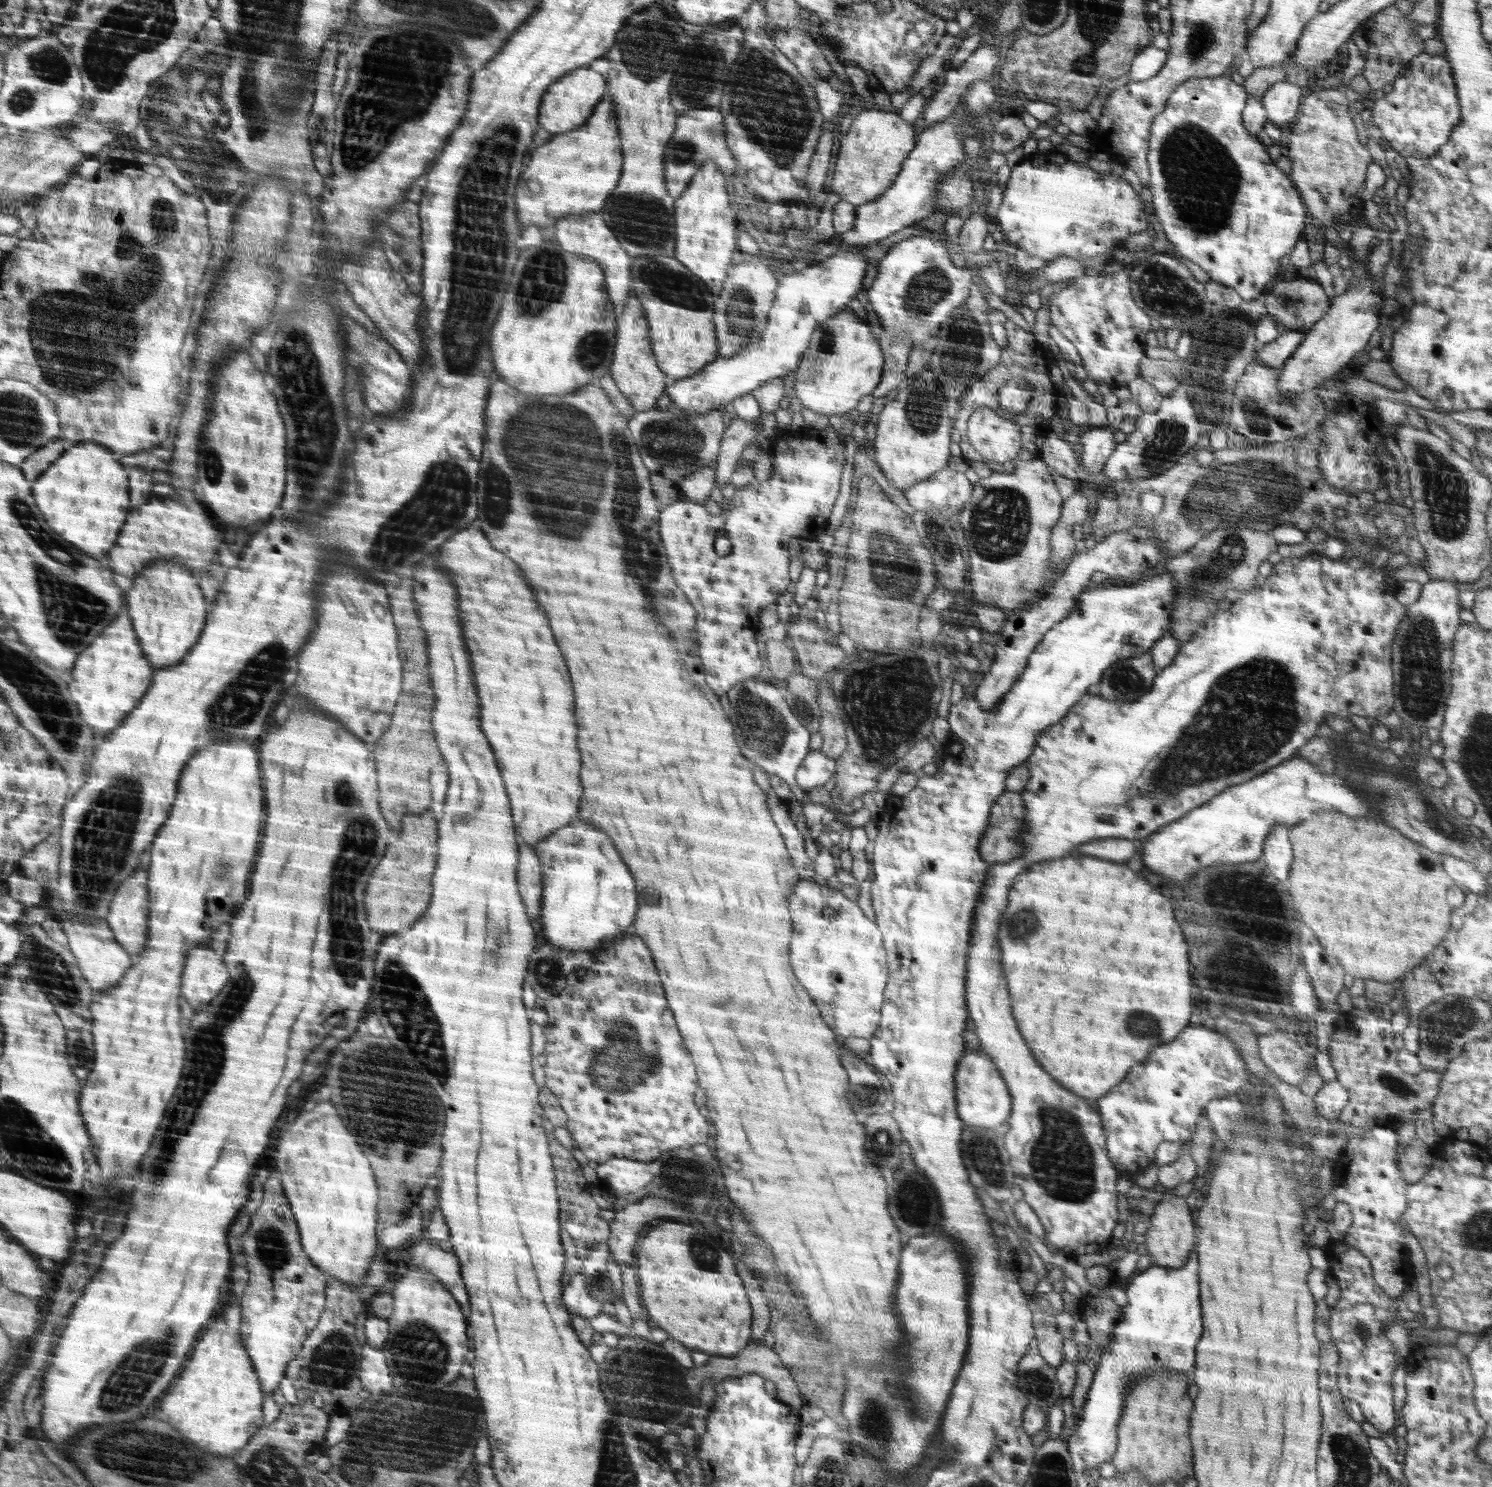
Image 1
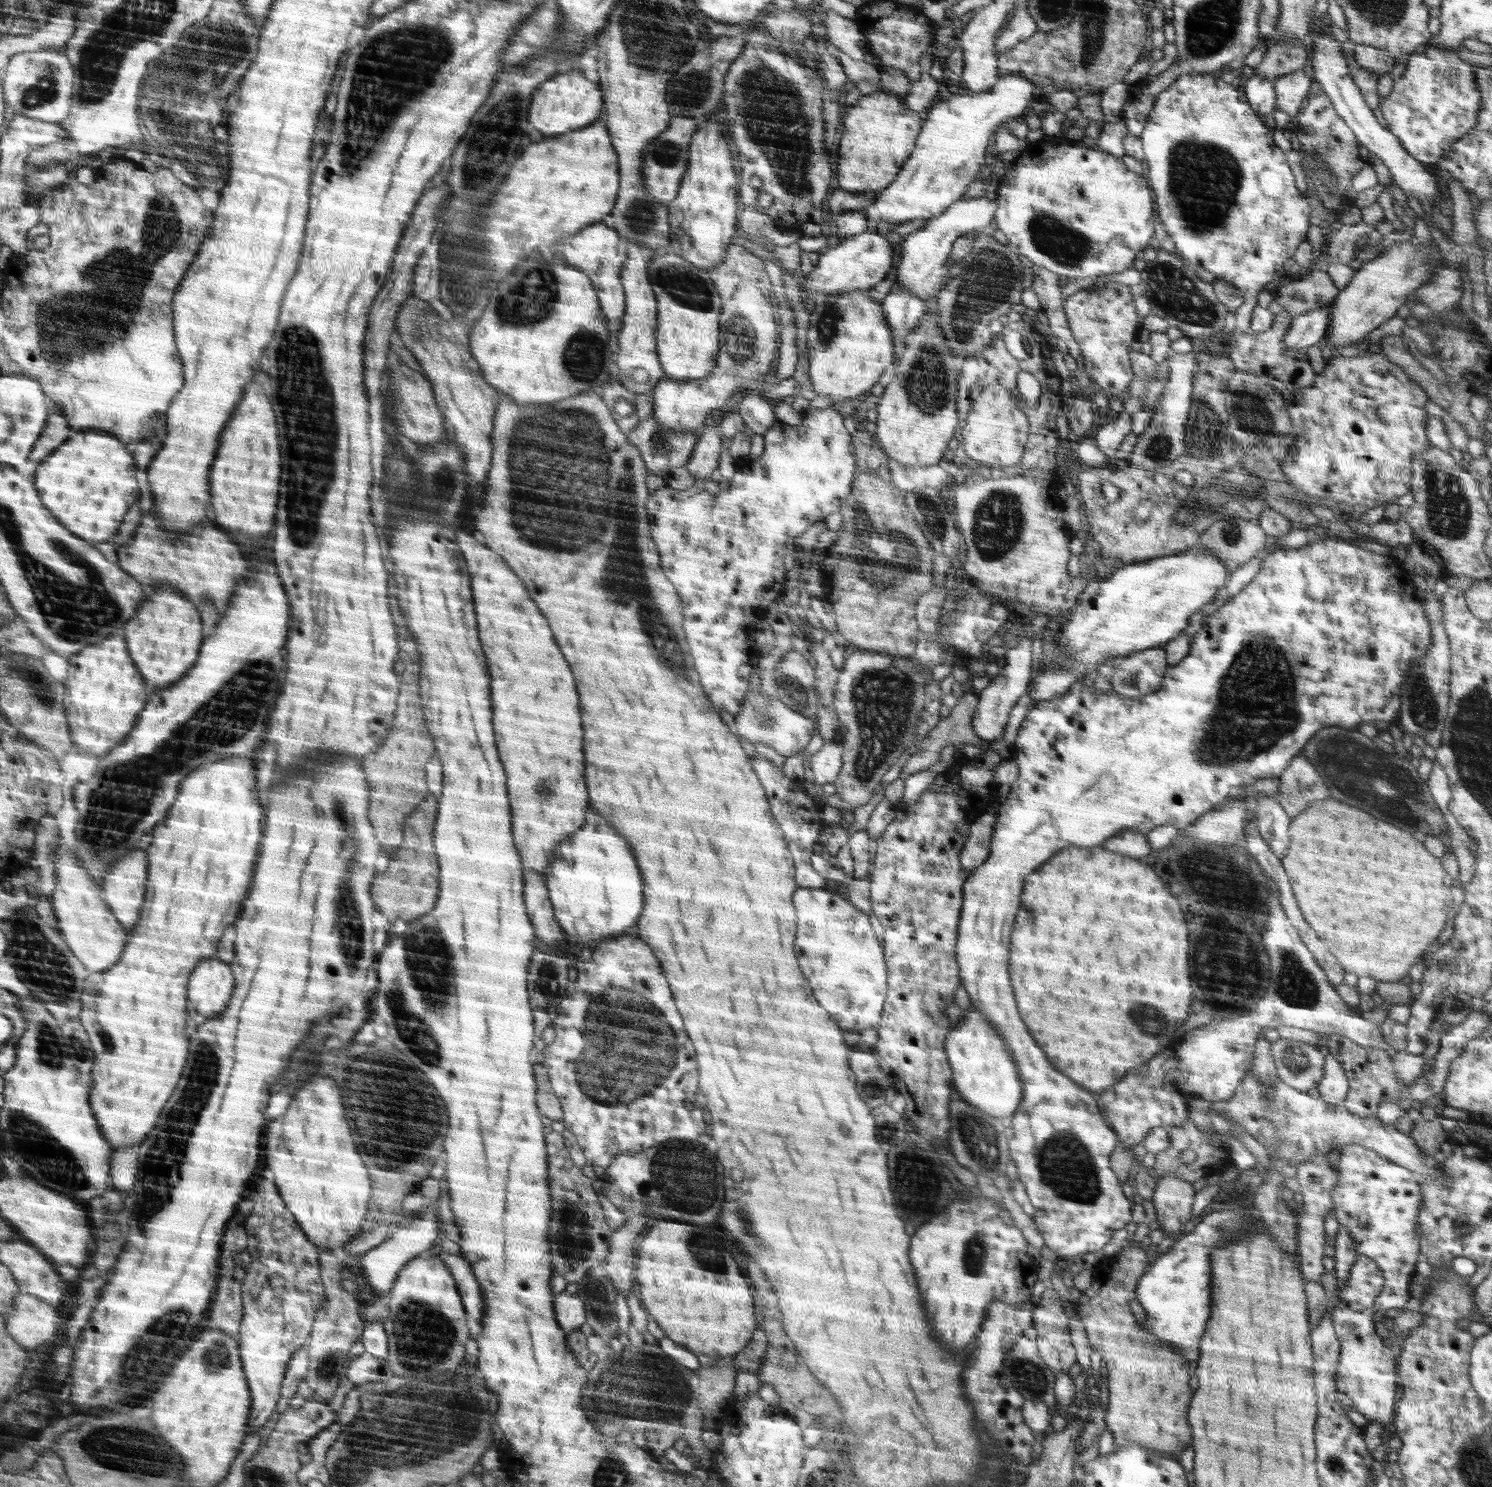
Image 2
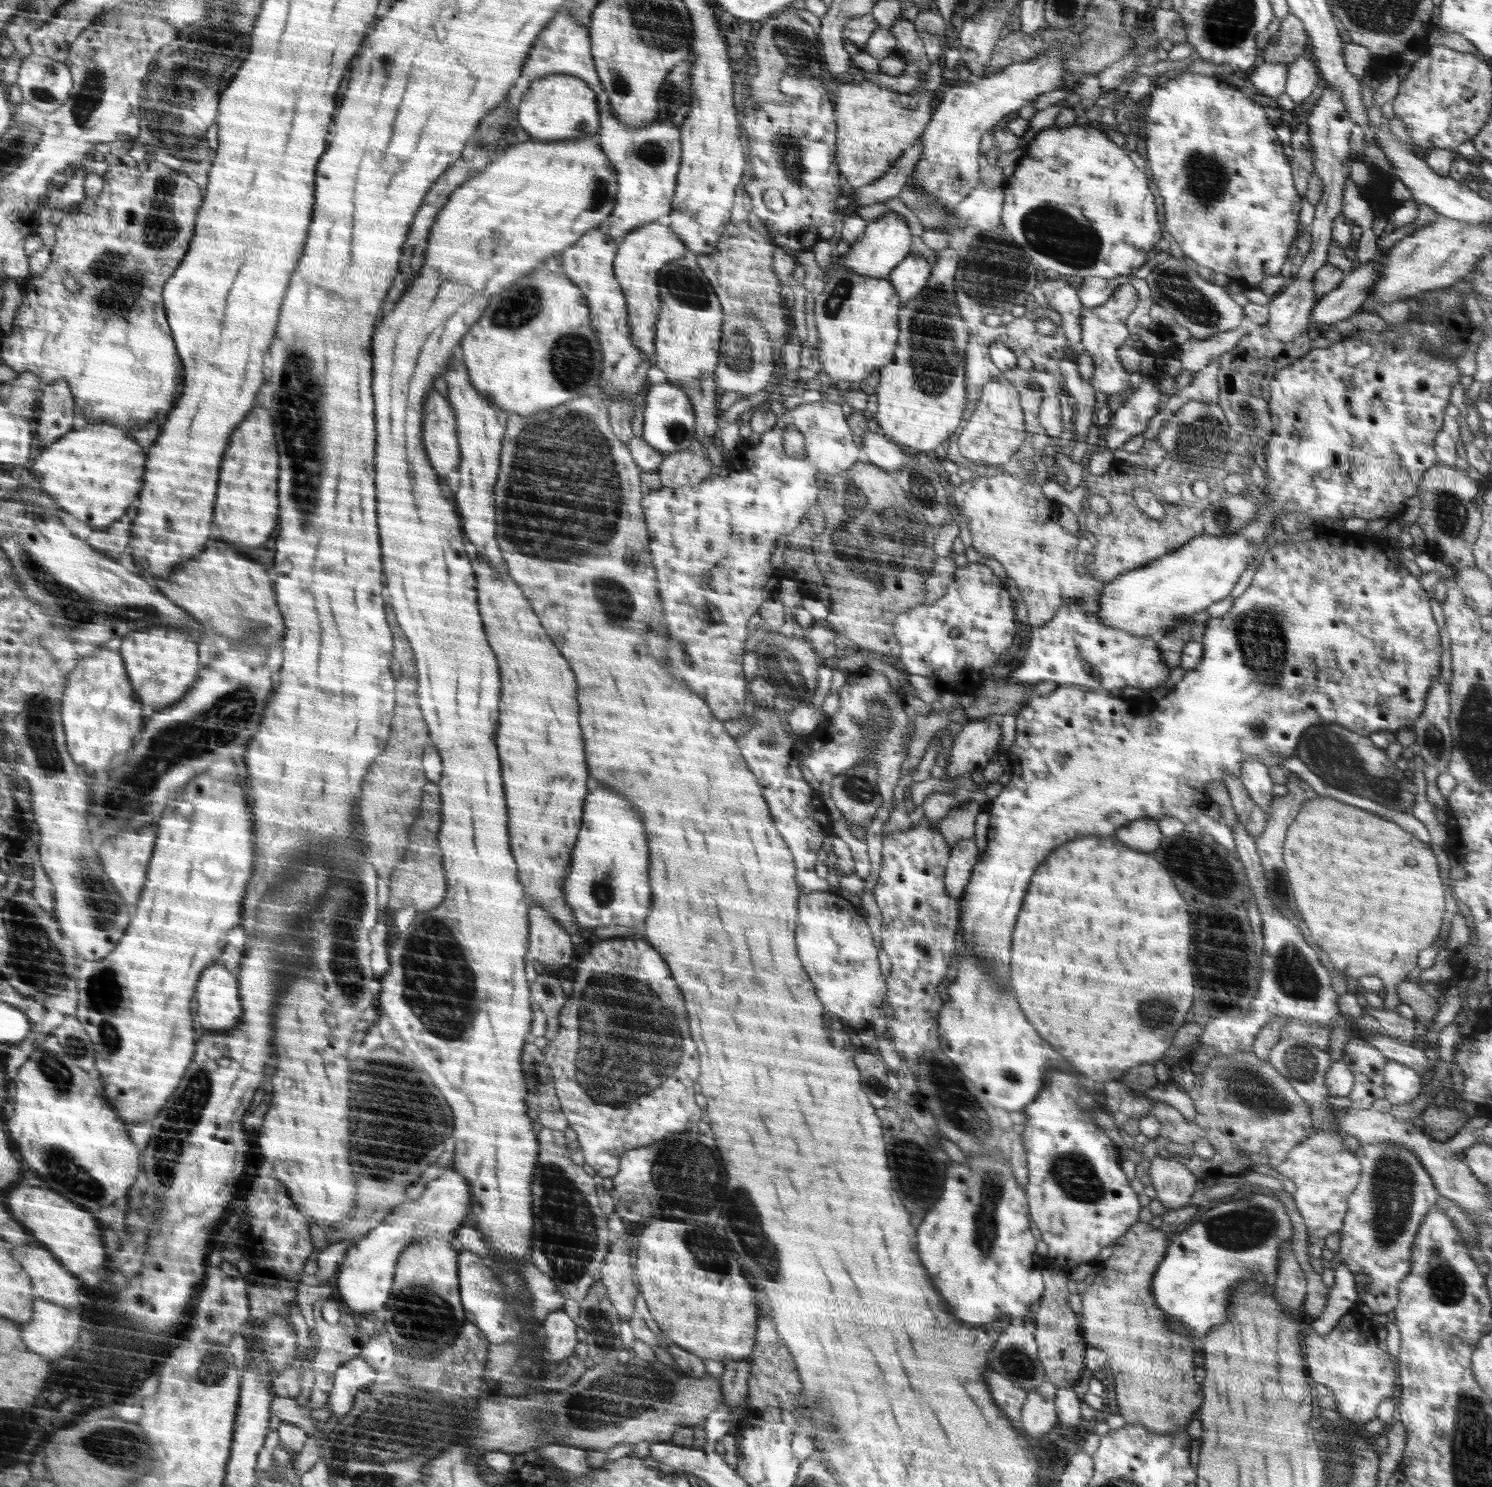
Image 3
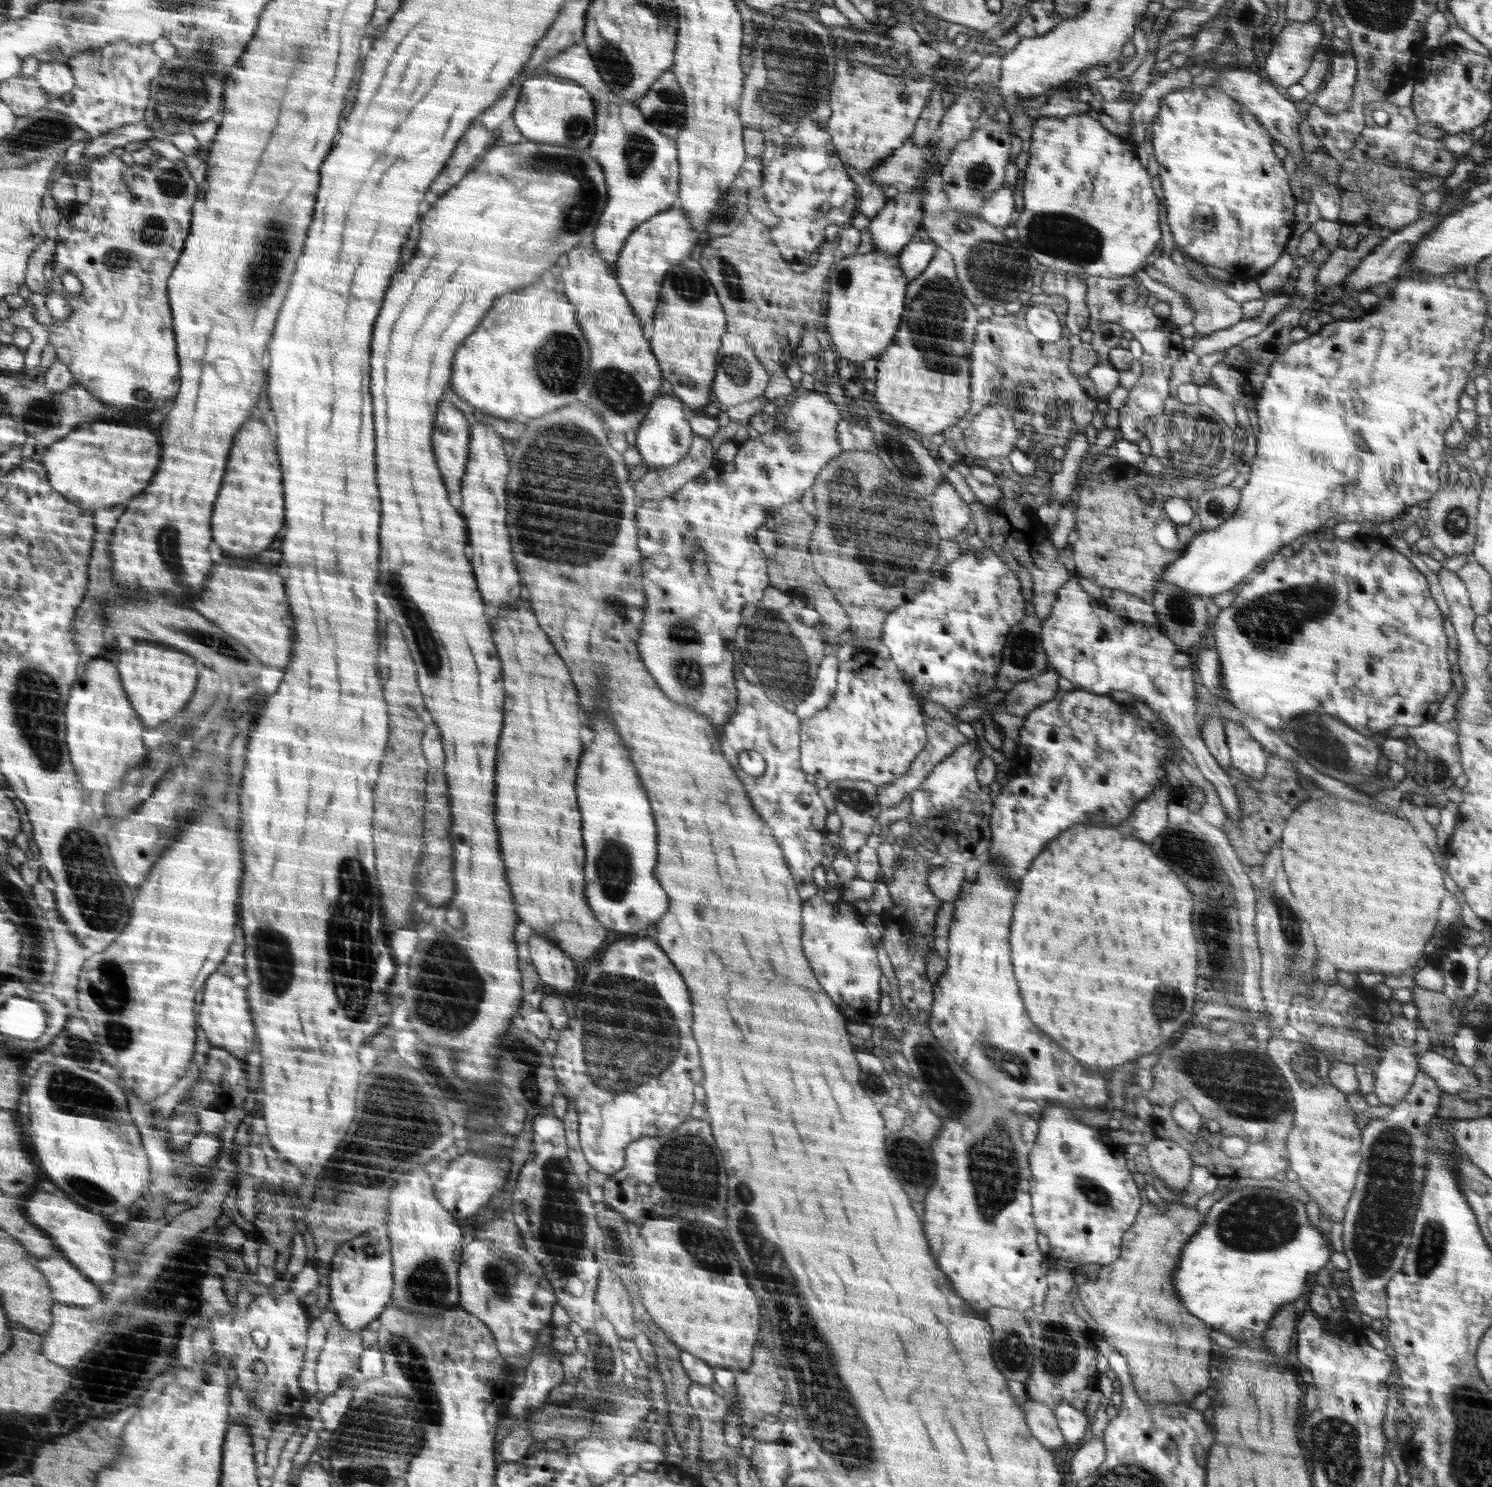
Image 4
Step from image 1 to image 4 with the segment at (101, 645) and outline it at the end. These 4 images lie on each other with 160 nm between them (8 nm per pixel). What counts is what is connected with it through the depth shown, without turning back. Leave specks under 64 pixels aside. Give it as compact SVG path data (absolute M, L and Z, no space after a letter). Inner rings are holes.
M100 656L90 659L88 668L72 689L67 730L73 763L88 790L110 792L130 768L144 760L142 722L138 720L131 702L128 702L117 664Z

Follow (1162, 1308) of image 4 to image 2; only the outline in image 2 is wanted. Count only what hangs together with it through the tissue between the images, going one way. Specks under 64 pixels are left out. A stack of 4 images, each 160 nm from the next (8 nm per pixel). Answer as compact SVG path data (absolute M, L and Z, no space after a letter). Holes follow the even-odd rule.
M1130 1238L1124 1244L1122 1253L1105 1257L1100 1265L1094 1267L1095 1280L1079 1299L1078 1318L1084 1325L1091 1348L1101 1354L1109 1369L1109 1403L1105 1423L1114 1436L1115 1449L1139 1444L1154 1453L1179 1458L1186 1446L1192 1446L1190 1424L1186 1420L1188 1410L1184 1410L1192 1400L1192 1390L1188 1386L1188 1362L1174 1354L1170 1346L1156 1340L1157 1336L1142 1332L1140 1323L1132 1314L1128 1303L1135 1298L1138 1279L1153 1260L1153 1248L1142 1250L1141 1244L1134 1246Z

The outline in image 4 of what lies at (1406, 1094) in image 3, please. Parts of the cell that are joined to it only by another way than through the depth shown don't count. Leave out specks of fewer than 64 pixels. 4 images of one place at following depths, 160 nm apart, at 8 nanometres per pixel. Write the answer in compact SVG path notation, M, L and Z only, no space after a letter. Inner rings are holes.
M1420 1020L1416 1023L1416 1042L1412 1046L1384 1048L1384 1056L1375 1066L1374 1094L1381 1104L1391 1107L1398 1104L1409 1093L1419 1066L1417 1056L1431 1050L1430 1037Z

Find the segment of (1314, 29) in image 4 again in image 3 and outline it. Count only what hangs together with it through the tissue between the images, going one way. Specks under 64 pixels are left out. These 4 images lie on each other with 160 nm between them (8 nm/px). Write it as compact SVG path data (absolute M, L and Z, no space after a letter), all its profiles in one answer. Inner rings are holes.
M1266 63L1256 67L1251 74L1254 90L1266 98L1277 99L1280 94L1285 92L1288 67L1288 64L1282 63Z

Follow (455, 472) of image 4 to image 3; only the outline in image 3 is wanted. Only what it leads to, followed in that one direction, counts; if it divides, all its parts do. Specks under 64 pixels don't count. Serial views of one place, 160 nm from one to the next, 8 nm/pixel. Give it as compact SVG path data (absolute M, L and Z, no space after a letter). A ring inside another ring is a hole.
M436 389L428 391L423 404L423 445L440 477L452 472L462 460L455 411Z

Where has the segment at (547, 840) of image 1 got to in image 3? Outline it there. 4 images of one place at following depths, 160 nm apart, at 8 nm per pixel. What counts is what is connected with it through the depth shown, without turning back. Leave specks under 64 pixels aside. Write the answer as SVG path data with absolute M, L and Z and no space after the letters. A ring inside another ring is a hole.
M596 788L588 798L588 810L584 810L584 830L580 830L580 842L576 842L576 854L571 854L572 874L564 882L564 894L568 894L567 905L575 915L579 928L595 929L598 926L620 924L630 928L641 928L646 921L654 892L648 880L648 844L646 832L638 820L634 808L614 790Z

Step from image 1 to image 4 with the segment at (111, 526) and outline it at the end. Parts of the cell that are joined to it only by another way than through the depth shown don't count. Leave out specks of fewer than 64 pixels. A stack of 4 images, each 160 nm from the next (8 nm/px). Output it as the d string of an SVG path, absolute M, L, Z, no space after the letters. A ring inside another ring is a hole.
M96 422L90 428L76 430L76 434L70 434L68 438L52 446L50 454L44 458L44 464L50 464L48 472L52 486L56 486L58 492L86 510L112 508L114 504L122 504L136 496L138 490L144 490L148 486L148 480L156 474L160 462L160 440L146 426L120 424L120 428L124 428L118 430L122 434L122 440L132 442L118 442L116 424Z

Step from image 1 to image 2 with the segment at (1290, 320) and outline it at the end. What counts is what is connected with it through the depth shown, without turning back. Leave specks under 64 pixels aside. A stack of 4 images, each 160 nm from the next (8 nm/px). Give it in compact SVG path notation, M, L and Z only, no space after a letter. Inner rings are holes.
M1323 268L1321 270L1312 270L1301 279L1290 280L1289 284L1283 282L1273 293L1283 310L1286 310L1295 317L1306 314L1311 310L1316 310L1317 308L1331 306L1339 292L1327 271Z

